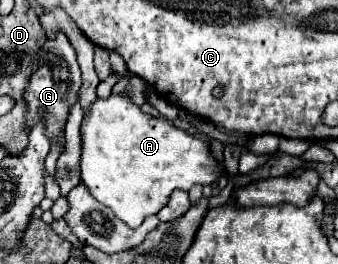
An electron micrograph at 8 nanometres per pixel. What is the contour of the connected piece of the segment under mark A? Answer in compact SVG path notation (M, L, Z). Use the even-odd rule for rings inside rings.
M112 94L110 98L96 100L92 104L90 114L82 122L82 140L82 182L98 202L108 206L130 228L138 228L146 216L158 214L160 208L168 204L174 190L188 192L194 184L208 186L216 182L224 170L212 156L208 142L178 128L174 122L142 114L142 110L132 104L126 94Z

